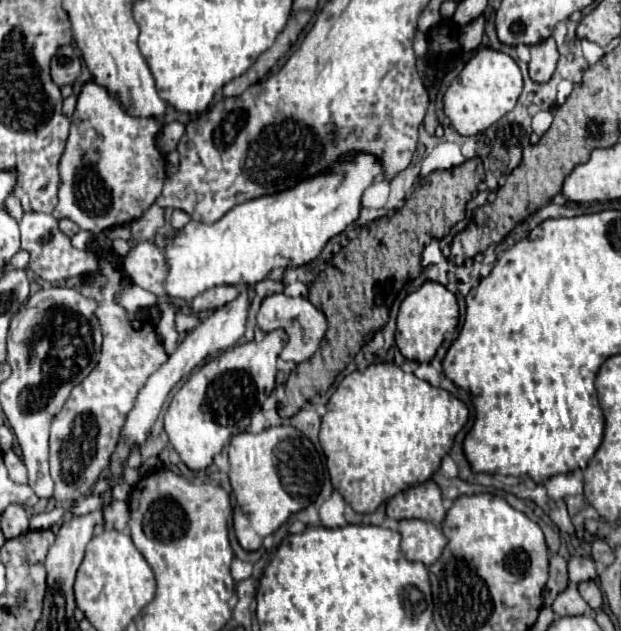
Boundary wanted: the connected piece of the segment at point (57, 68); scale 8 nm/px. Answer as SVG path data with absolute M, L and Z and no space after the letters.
M63 45L51 59L51 77L59 87L73 83L81 73L81 59L75 53L75 47Z

